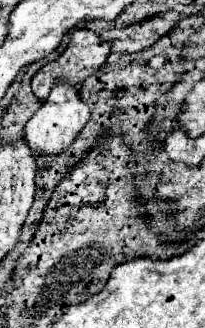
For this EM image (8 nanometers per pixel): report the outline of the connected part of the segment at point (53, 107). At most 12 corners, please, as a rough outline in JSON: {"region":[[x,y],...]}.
{"region":[[54,84],[28,120],[34,154],[56,154],[90,118],[72,84]]}

